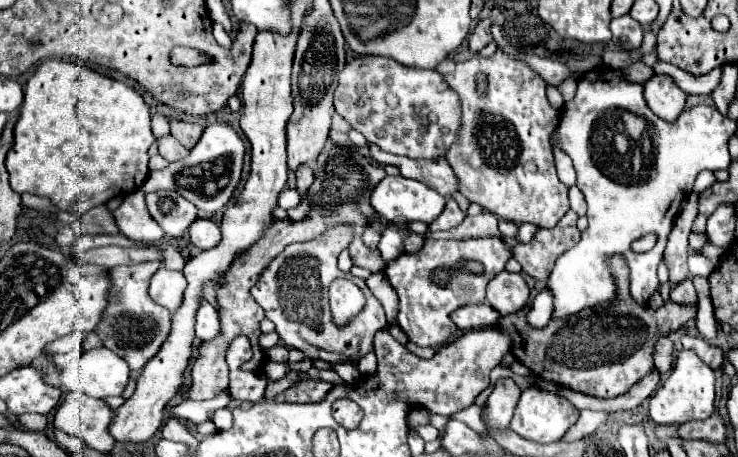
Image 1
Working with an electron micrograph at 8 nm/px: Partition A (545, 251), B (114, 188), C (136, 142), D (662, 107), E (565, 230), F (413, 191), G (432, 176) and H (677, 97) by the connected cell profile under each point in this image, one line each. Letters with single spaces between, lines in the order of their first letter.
A E
B C
D H
F
G

